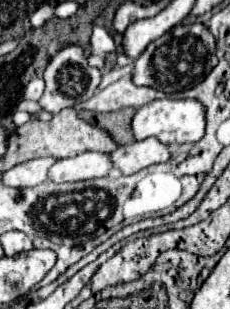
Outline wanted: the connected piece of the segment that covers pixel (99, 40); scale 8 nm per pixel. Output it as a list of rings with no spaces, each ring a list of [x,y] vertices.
[[[93,26],[93,34],[91,34],[91,52],[93,54],[99,54],[99,56],[105,56],[109,52],[115,50],[115,44],[113,44],[113,38],[111,34],[101,28],[101,26]]]

